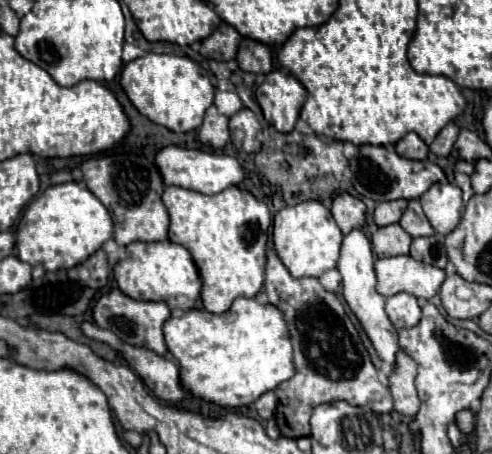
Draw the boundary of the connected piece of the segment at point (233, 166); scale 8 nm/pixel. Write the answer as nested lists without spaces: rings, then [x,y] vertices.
[[[180,146],[162,148],[156,154],[156,166],[160,168],[160,174],[166,186],[180,186],[180,188],[188,188],[200,194],[218,194],[230,186],[238,186],[246,178],[244,168],[232,156],[210,154],[210,152],[190,150],[190,148],[180,148]]]

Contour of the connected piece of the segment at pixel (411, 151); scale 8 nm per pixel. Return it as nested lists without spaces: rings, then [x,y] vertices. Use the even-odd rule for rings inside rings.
[[[408,132],[398,144],[396,144],[396,152],[404,158],[410,160],[426,160],[428,156],[428,146],[420,140],[420,136],[416,136],[416,132]]]

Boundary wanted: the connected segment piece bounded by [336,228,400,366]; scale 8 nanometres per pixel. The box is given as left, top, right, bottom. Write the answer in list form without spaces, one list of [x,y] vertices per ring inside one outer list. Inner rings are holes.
[[[354,228],[350,234],[344,236],[342,242],[342,250],[340,250],[340,260],[336,266],[342,274],[342,288],[344,288],[344,300],[350,306],[350,310],[356,314],[356,318],[360,320],[362,328],[366,330],[368,338],[372,340],[378,356],[394,366],[394,356],[400,350],[398,346],[398,334],[396,328],[392,326],[390,318],[384,312],[384,296],[380,292],[376,292],[376,270],[374,270],[374,254],[372,254],[372,244],[368,240],[368,236],[364,234],[362,228]]]

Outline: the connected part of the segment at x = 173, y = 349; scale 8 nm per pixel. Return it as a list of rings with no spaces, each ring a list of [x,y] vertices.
[[[236,298],[232,308],[224,314],[210,314],[206,310],[188,310],[182,318],[170,318],[164,324],[164,338],[170,354],[180,364],[180,378],[184,388],[198,398],[214,402],[224,408],[238,408],[256,402],[264,392],[274,390],[284,380],[296,374],[292,360],[292,340],[284,312],[274,304],[260,304],[256,298]]]

